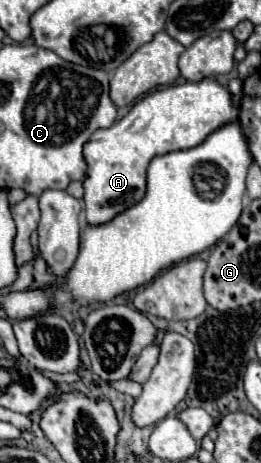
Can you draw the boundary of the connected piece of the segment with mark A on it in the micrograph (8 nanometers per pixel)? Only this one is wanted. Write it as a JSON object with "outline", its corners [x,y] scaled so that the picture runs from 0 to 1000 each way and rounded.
{"outline":[[[789,166],[766,179],[690,179],[690,184],[651,184],[628,192],[605,192],[552,214],[536,214],[483,253],[444,261],[414,279],[375,279],[352,287],[337,309],[322,313],[322,339],[337,352],[337,374],[322,391],[322,451],[330,451],[330,477],[345,486],[383,486],[467,460],[475,451],[506,447],[529,438],[552,417],[559,417],[559,374],[567,352],[598,335],[636,335],[659,326],[697,326],[697,322],[736,322],[766,313],[805,287],[828,279],[858,274],[866,266],[904,266],[912,261],[912,227],[889,218],[881,197],[843,184],[828,171]]]}

